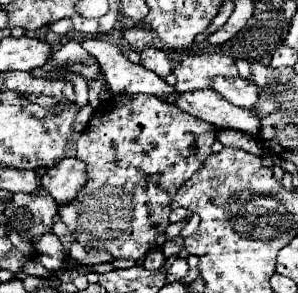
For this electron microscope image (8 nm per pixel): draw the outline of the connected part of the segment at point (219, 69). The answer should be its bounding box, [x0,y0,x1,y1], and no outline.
[173,53,237,91]

